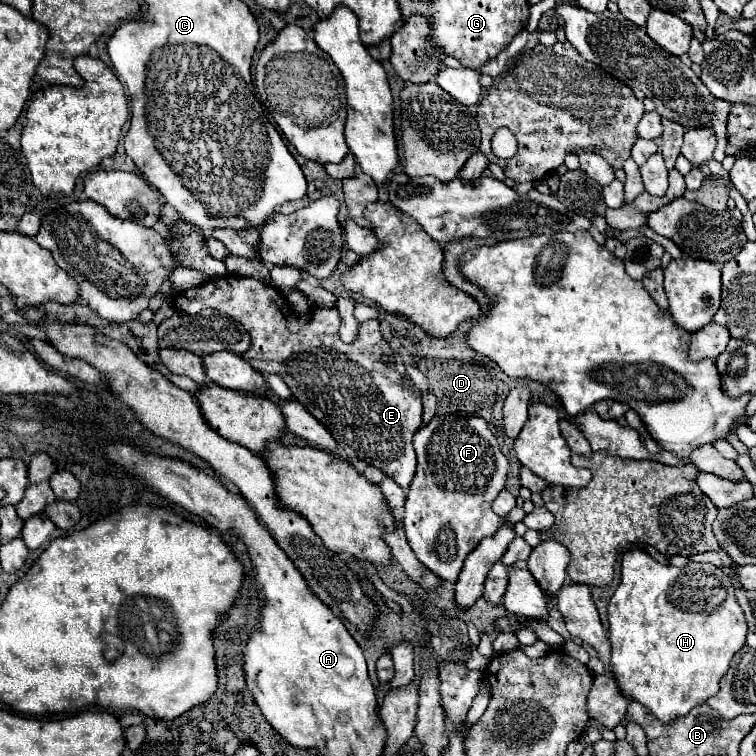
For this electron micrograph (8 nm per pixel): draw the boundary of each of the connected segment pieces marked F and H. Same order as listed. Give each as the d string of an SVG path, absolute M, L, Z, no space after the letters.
M458 415L434 417L428 425L416 431L414 449L418 455L418 469L404 505L402 521L404 521L406 537L420 563L424 563L442 581L456 583L466 555L484 537L496 533L498 527L502 525L502 517L498 517L490 509L490 505L494 497L504 489L508 459L502 455L496 437L492 435L488 423L482 417L458 417Z
M630 549L622 557L620 577L620 585L608 603L612 677L626 699L642 703L662 723L670 723L718 693L718 681L726 673L730 659L746 643L744 611L736 601L730 579L710 563L688 563L678 569L658 563L642 549Z

